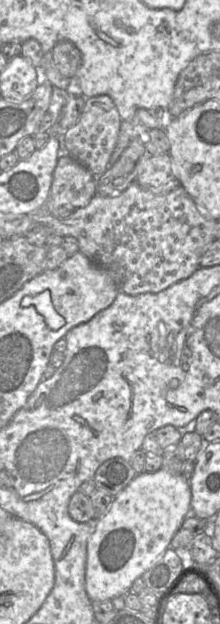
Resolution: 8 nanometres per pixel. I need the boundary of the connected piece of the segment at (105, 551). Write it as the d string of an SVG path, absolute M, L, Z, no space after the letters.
M161 468L154 473L143 472L113 499L106 513L97 519L96 528L87 542L85 568L85 590L91 601L112 600L126 595L132 583L141 577L160 559L181 527L184 519L191 514L191 489L189 481L181 474L174 475Z

